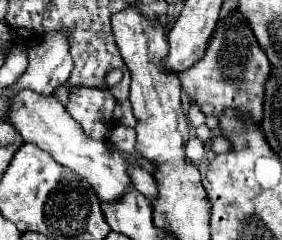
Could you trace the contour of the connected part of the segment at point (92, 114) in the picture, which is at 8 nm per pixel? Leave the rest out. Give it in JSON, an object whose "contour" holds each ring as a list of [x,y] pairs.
{"contour":[[[75,87],[67,103],[67,111],[97,141],[103,141],[113,129],[113,109],[117,101],[107,89]]]}

